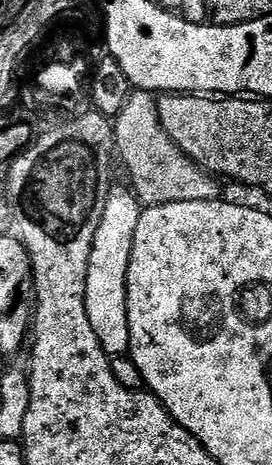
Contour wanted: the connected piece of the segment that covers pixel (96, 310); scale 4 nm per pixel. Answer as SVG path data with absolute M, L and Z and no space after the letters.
M127 186L116 187L107 192L98 212L94 245L88 258L88 276L86 277L86 313L98 341L109 357L125 354L128 351L130 331L128 329L128 302L126 285L128 284L128 266L134 241L134 229L138 229L138 217L142 204Z

